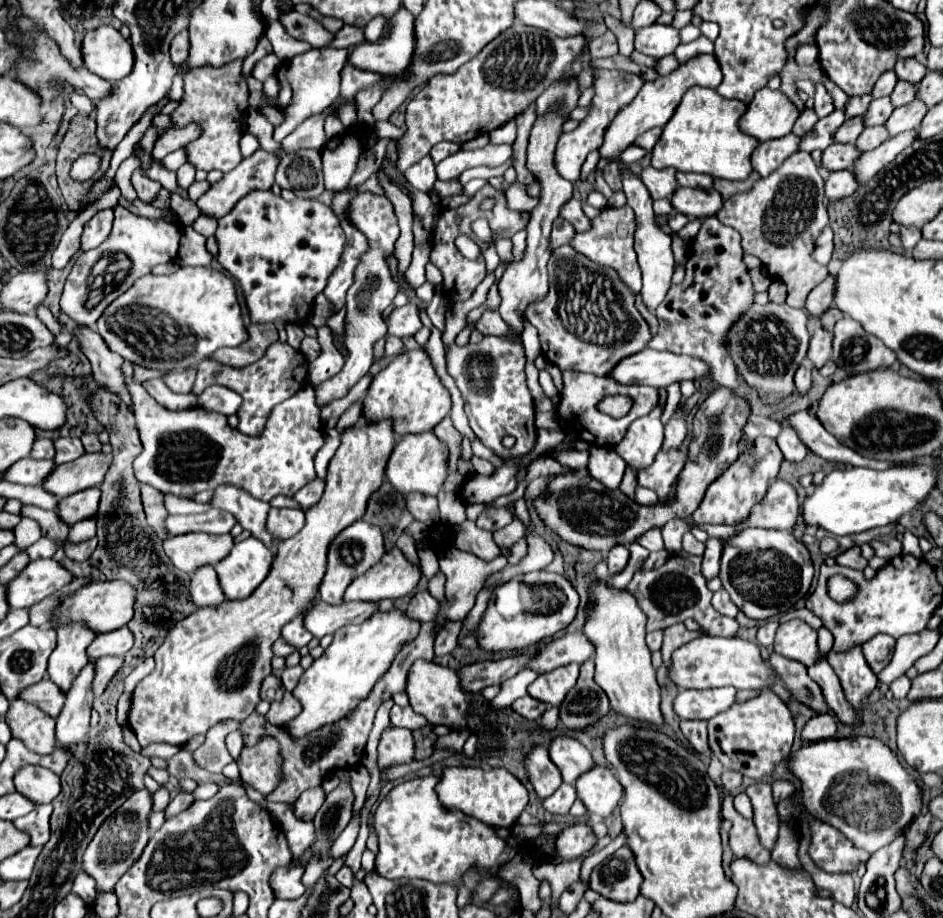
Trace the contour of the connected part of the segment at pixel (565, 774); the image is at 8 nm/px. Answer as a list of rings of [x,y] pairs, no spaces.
[[[560,736],[552,740],[550,760],[562,772],[562,780],[572,786],[584,772],[594,768],[594,760],[590,752],[578,740],[568,738],[568,736]]]

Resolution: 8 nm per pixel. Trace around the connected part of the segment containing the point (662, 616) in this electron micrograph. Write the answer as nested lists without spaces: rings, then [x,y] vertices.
[[[686,552],[670,554],[666,564],[656,570],[638,570],[632,578],[632,582],[626,586],[628,592],[636,596],[642,610],[648,614],[646,630],[664,630],[676,622],[684,622],[686,618],[694,618],[702,630],[708,632],[708,636],[736,636],[738,622],[736,618],[728,618],[718,614],[710,600],[712,592],[706,586],[706,578],[702,576],[700,568],[702,556],[692,556]]]

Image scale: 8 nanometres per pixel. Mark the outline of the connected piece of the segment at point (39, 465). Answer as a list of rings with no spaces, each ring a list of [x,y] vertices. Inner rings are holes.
[[[22,458],[22,460],[18,460],[16,464],[12,464],[12,466],[2,474],[2,480],[16,482],[16,484],[38,486],[38,484],[46,478],[46,472],[50,472],[50,468],[54,468],[52,460]]]

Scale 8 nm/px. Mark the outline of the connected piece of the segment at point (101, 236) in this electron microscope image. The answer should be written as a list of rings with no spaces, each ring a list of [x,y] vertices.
[[[112,208],[106,210],[98,210],[86,224],[84,224],[84,232],[82,232],[82,250],[90,250],[90,248],[98,248],[98,244],[102,244],[110,230],[112,230]]]

